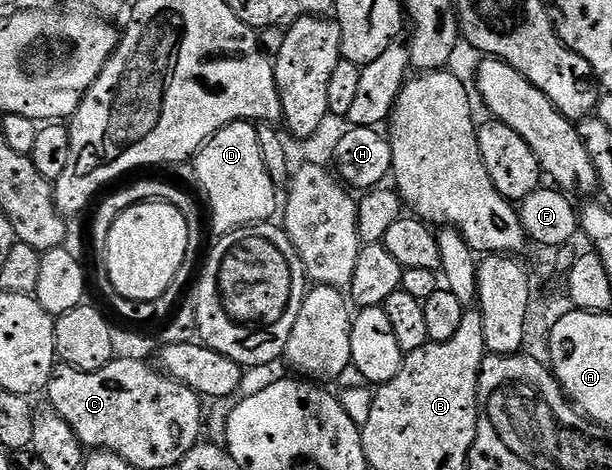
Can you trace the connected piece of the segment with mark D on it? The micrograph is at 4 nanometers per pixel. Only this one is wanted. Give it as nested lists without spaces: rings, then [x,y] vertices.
[[[247,120],[245,122],[233,122],[223,130],[218,130],[207,140],[205,146],[198,151],[193,159],[192,167],[198,173],[198,182],[210,201],[210,214],[208,210],[208,222],[214,225],[215,235],[230,234],[233,230],[239,230],[241,226],[253,226],[266,224],[271,221],[274,213],[280,210],[280,194],[277,194],[276,183],[272,176],[268,176],[268,168],[264,166],[264,156],[260,152],[260,140],[258,139],[258,126]]]

